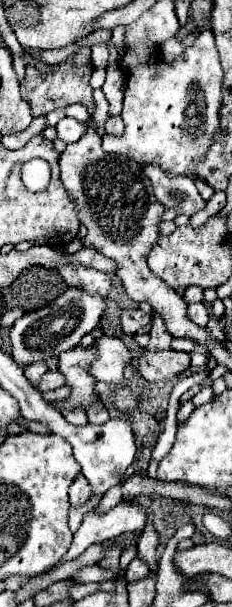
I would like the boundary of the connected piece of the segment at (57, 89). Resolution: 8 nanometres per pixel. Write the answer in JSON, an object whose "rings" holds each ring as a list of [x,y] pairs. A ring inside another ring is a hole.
{"rings":[[[79,46],[77,54],[71,54],[65,62],[53,66],[51,72],[41,72],[35,64],[25,66],[25,78],[21,82],[21,96],[31,106],[33,116],[49,114],[55,108],[67,108],[71,104],[83,104],[85,108],[93,110],[93,88],[89,84],[93,72],[91,64],[91,48]]]}

